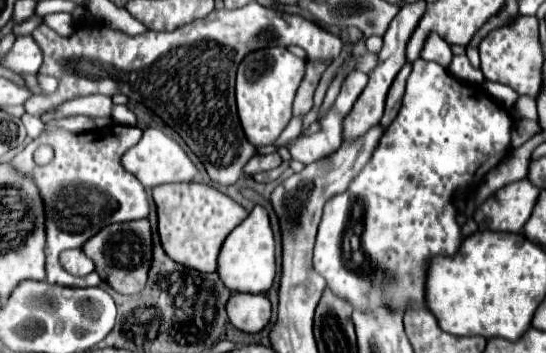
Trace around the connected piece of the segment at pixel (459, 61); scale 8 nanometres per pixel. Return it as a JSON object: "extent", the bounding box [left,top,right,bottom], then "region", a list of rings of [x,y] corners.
{"extent":[449,55,485,83],"region":[[[455,55],[449,67],[449,73],[463,83],[483,83],[485,81],[481,69],[473,69],[467,55]]]}

